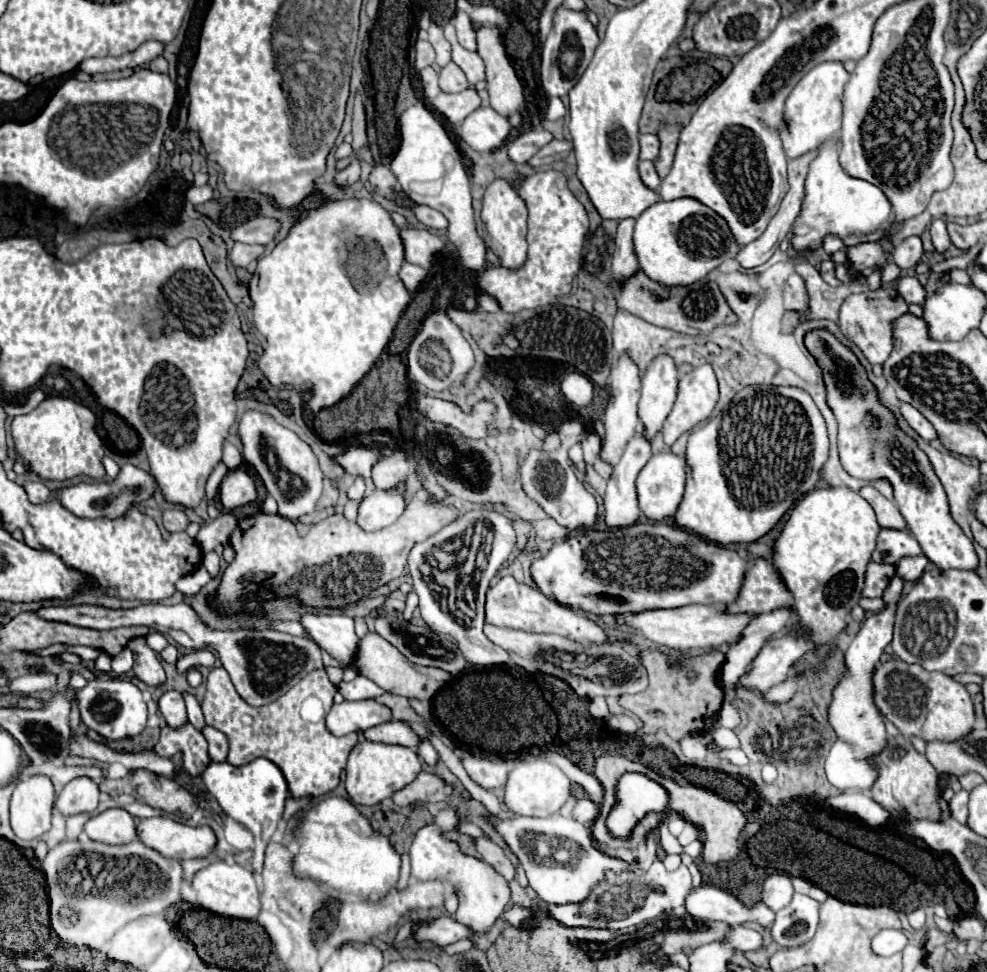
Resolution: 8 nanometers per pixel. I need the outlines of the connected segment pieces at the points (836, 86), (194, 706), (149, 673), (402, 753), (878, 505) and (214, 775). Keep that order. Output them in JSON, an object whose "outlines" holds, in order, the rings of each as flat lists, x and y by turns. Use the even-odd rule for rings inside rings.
{"outlines":[[[822,62,816,64,790,92,786,98,784,114,790,120,788,130,784,130,782,146,788,158,798,158,806,152,816,150,822,142,840,132,842,122,842,92,848,82,848,72,842,62]],[[182,692,182,698,184,698,184,704,186,704,188,720,192,722,192,726,196,726,196,730,202,730,206,724,204,724,204,716,202,716,200,702,190,692]],[[132,638,128,644,126,644,128,650,132,650,134,654,134,674,150,684,150,686,158,686,164,682,164,668,156,656,156,652,146,644,146,638]],[[358,742,346,764,346,792,356,804,374,806,386,798,390,798,396,790,404,788,416,774,422,770,422,760,418,758,416,750,406,746,390,746,390,744,378,744,378,742]],[[864,486,864,488,860,490,860,496,866,498,868,504,874,508,876,518,878,518,878,524,880,524,882,528,906,530,906,520,902,518,898,506,896,506,892,500,884,498,876,488,872,488,872,486]],[[256,758,244,766,232,766,228,762,220,762,220,764,208,764,208,768,202,772,202,782,206,790,220,802,224,814,254,834,256,846,254,846,252,870,260,872,264,862,264,850,278,822,282,820,284,802,288,796,288,782,282,770,266,758]]]}

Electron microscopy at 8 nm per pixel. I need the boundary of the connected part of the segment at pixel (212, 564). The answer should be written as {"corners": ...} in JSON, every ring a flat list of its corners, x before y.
{"corners":[[208,552,208,554,204,554,202,566,208,568,210,576,218,576,218,570,220,570,220,556,218,556,216,552]]}

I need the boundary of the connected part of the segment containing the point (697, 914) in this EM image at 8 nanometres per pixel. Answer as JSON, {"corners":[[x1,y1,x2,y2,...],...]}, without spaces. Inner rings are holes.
{"corners":[[702,886,686,898,686,910,690,916,700,920,722,920,732,926,744,926,754,922,762,928,770,928,774,912,764,904,756,902,746,906,742,900,716,886]]}

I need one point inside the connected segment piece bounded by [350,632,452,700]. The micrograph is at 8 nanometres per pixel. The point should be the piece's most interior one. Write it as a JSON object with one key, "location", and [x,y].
{"location":[378,660]}

